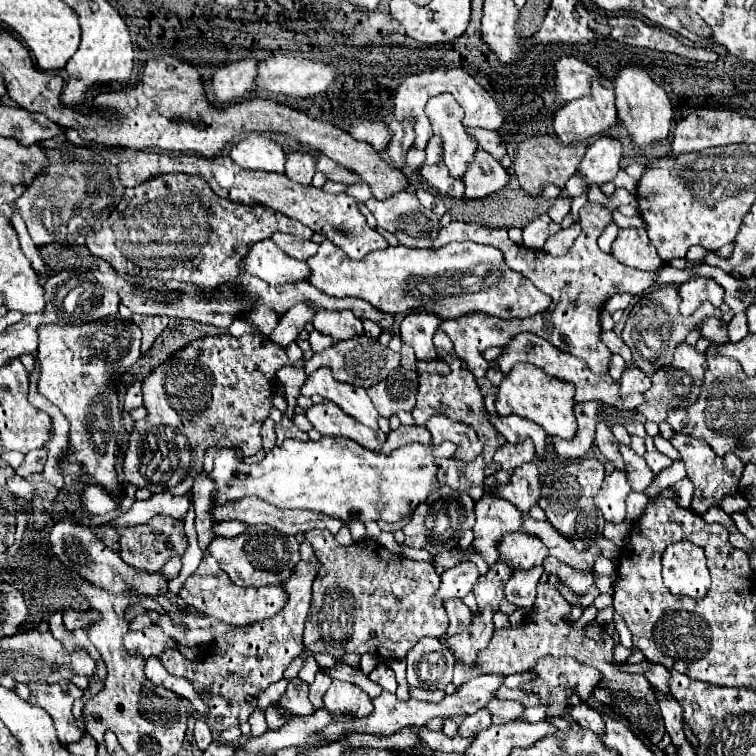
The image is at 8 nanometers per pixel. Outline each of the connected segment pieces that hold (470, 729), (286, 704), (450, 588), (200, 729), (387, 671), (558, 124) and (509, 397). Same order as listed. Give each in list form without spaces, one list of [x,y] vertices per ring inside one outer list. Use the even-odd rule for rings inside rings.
[[[481,708],[479,712],[469,714],[469,716],[463,718],[459,732],[461,732],[461,736],[475,736],[477,732],[481,732],[489,726],[491,726],[491,714],[489,714],[487,708]]]
[[[293,678],[293,680],[289,680],[287,692],[281,696],[279,704],[293,714],[311,714],[311,712],[315,712],[315,708],[309,702],[307,692],[309,692],[307,682],[303,682],[301,678]]]
[[[461,562],[441,574],[441,588],[437,592],[437,598],[465,598],[471,592],[477,578],[477,566],[473,562]]]
[[[201,718],[195,722],[195,742],[199,750],[207,750],[207,746],[213,742],[213,732]]]
[[[379,660],[377,666],[371,670],[369,678],[377,684],[383,686],[383,690],[389,690],[389,692],[395,692],[397,690],[397,682],[395,682],[395,672],[389,668],[389,664],[385,660]]]
[[[591,78],[591,96],[561,106],[553,116],[553,130],[561,142],[573,144],[603,134],[615,122],[615,92],[605,88],[599,78]]]
[[[517,364],[513,372],[505,374],[495,400],[497,414],[517,414],[539,424],[547,434],[559,438],[573,438],[577,430],[577,422],[573,416],[573,384],[565,384],[565,380],[553,380],[553,376],[545,376],[541,368],[533,368],[533,364]]]

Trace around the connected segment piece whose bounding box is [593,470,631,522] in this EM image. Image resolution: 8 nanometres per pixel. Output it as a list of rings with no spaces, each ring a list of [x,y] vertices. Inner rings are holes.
[[[613,470],[609,476],[605,476],[599,492],[593,496],[593,502],[605,512],[605,508],[611,512],[617,510],[615,518],[607,518],[607,522],[623,522],[625,520],[625,498],[631,492],[625,472]]]

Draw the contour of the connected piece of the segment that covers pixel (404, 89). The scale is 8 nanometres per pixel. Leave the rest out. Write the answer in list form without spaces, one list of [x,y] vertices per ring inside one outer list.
[[[453,68],[453,70],[431,70],[431,72],[421,72],[421,74],[411,74],[403,80],[403,84],[399,86],[397,90],[397,96],[395,96],[395,118],[397,120],[403,120],[407,116],[413,116],[415,118],[415,148],[423,150],[427,140],[433,136],[431,132],[431,124],[423,112],[427,100],[435,94],[441,94],[441,92],[449,92],[451,96],[455,96],[455,100],[463,106],[465,110],[465,118],[463,118],[463,124],[467,128],[473,128],[473,126],[479,126],[479,128],[487,128],[487,130],[497,130],[503,126],[505,122],[505,116],[499,108],[499,104],[495,102],[495,98],[489,94],[489,90],[485,90],[483,86],[479,86],[475,82],[473,76],[465,74],[461,68]]]

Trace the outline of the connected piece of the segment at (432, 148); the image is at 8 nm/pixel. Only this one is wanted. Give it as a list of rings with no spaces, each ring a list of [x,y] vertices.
[[[433,136],[425,149],[426,152],[426,160],[425,163],[428,165],[433,165],[441,158],[443,158],[443,150],[441,148],[442,139],[439,136]]]

